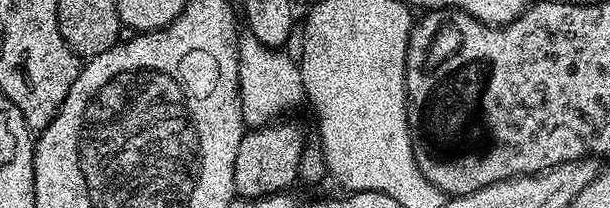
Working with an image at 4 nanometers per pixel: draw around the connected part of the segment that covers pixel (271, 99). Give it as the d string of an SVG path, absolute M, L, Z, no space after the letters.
M248 27L242 28L238 43L238 83L241 97L242 119L251 129L274 122L283 109L303 103L304 85L298 62L284 50L261 43Z

